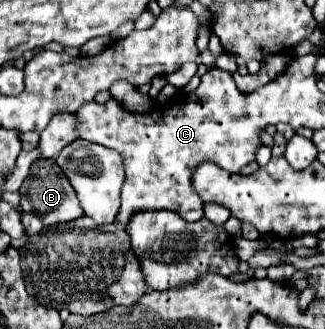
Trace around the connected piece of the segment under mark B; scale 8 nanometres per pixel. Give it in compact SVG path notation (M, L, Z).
M38 157L38 161L32 163L32 169L30 169L28 177L24 179L24 185L20 187L20 209L24 213L36 213L40 217L40 221L44 223L44 227L68 223L68 221L74 221L84 215L80 203L78 203L78 197L76 197L72 185L68 183L66 175L62 173L62 169L56 165L54 159L44 159L44 157Z

